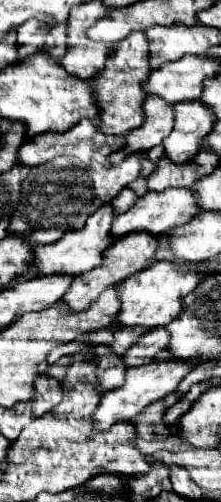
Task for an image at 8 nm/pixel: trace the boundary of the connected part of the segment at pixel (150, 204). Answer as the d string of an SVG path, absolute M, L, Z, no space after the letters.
M166 188L164 192L148 192L146 196L138 198L128 212L114 216L110 234L116 240L132 232L146 232L150 236L160 236L172 230L174 226L182 226L190 222L190 218L194 218L196 214L198 214L198 206L194 206L194 194L190 194L190 188Z

